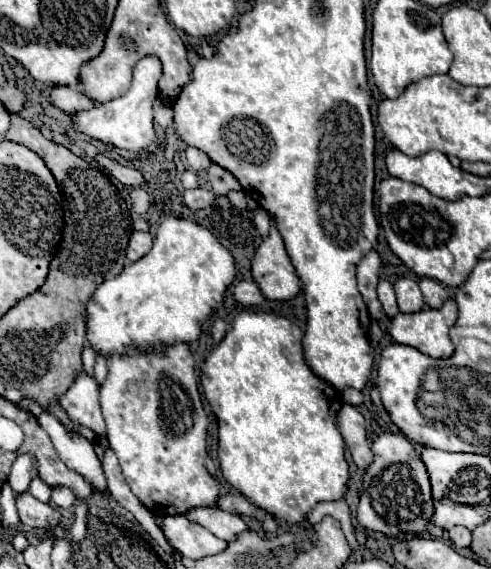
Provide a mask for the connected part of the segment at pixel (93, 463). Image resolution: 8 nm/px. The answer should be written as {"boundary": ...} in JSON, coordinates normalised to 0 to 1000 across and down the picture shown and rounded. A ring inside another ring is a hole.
{"boundary":[[[84,726],[75,733],[79,747],[100,761],[112,789],[120,793],[124,807],[136,821],[169,835],[185,852],[202,859],[202,866],[218,866],[214,856],[214,835],[206,824],[206,810],[198,807],[189,782],[169,772],[165,764],[145,761],[136,750],[128,750],[104,726]]]}

